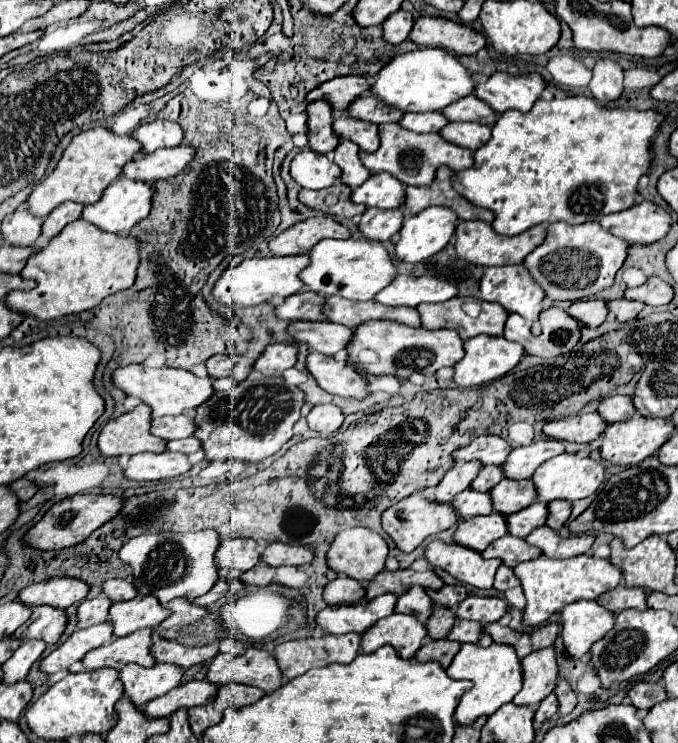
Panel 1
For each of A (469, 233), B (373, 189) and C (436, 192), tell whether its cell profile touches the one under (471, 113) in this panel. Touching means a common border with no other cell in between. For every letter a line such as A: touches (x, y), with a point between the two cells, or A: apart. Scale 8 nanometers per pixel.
A: apart
B: apart
C: apart

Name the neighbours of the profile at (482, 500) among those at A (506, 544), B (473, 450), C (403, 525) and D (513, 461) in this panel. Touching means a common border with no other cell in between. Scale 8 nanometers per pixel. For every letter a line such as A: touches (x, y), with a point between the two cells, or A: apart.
A: apart
B: apart
C: touches (454, 510)
D: apart

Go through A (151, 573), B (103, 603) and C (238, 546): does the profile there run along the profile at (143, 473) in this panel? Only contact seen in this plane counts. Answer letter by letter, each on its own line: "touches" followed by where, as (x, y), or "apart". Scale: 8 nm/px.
A: apart
B: apart
C: apart

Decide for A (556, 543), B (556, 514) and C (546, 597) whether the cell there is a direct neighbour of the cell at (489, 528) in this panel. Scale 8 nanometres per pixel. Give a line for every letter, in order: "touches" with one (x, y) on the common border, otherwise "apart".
A: apart
B: apart
C: apart

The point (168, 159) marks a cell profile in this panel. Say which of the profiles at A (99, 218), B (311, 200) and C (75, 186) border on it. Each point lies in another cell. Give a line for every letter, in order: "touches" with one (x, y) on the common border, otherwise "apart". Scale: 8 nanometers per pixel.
A: touches (138, 180)
B: apart
C: touches (128, 162)

